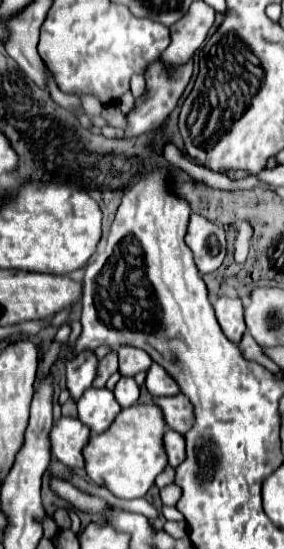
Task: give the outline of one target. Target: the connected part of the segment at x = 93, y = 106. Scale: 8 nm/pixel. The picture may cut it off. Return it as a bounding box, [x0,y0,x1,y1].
[81,96,103,116]

